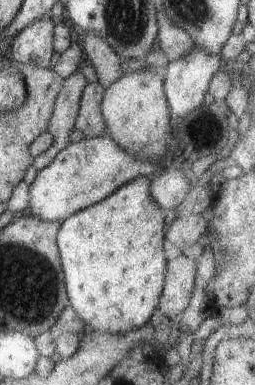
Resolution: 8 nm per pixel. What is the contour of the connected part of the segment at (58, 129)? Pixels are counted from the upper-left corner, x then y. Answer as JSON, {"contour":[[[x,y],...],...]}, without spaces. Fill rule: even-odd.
{"contour":[[[81,70],[65,77],[62,89],[54,104],[54,111],[50,118],[48,131],[53,137],[52,145],[39,156],[34,157],[33,166],[40,171],[49,166],[53,159],[72,142],[71,131],[76,128],[76,118],[80,109],[80,100],[87,86],[87,81]]]}

